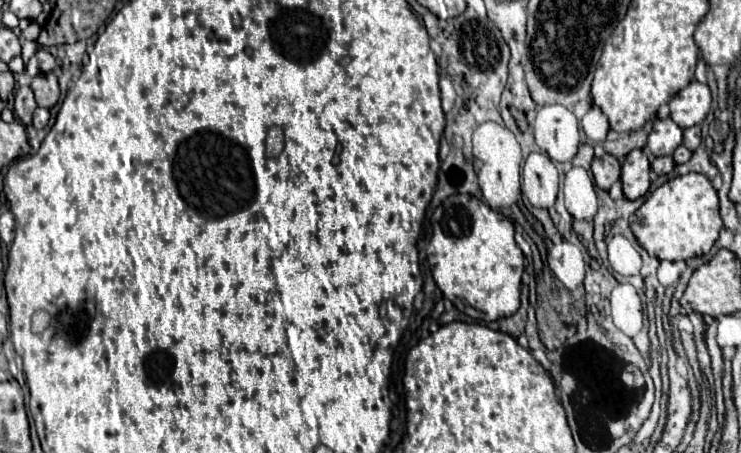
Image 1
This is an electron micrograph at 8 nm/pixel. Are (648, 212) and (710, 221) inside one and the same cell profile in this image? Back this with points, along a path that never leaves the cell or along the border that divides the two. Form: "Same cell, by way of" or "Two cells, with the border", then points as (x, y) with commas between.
Same cell, by way of (688, 228), (707, 232)

